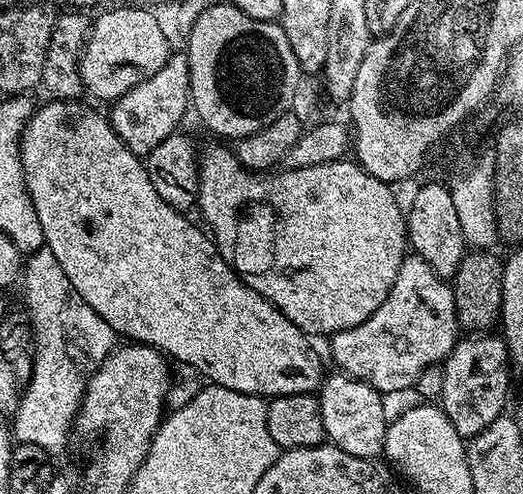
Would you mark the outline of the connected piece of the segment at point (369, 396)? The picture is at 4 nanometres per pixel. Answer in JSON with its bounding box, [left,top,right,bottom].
[318,371,390,459]

